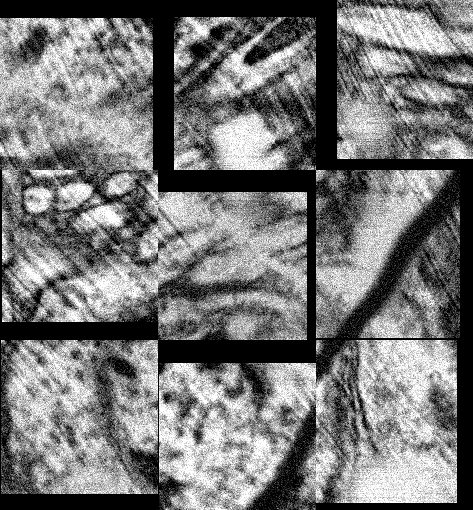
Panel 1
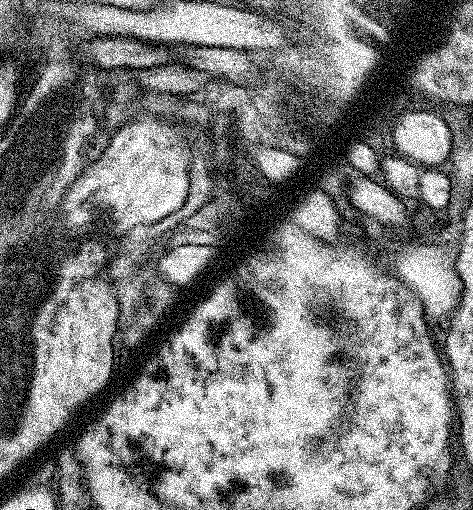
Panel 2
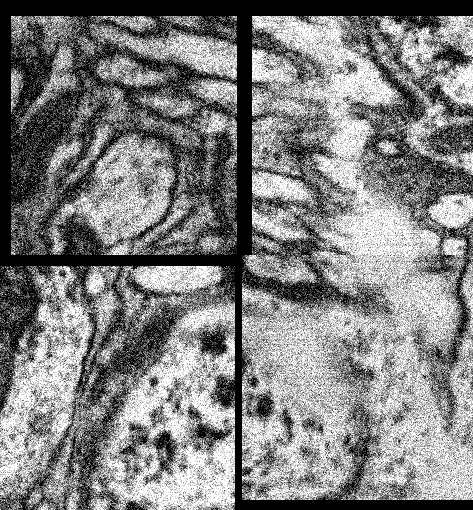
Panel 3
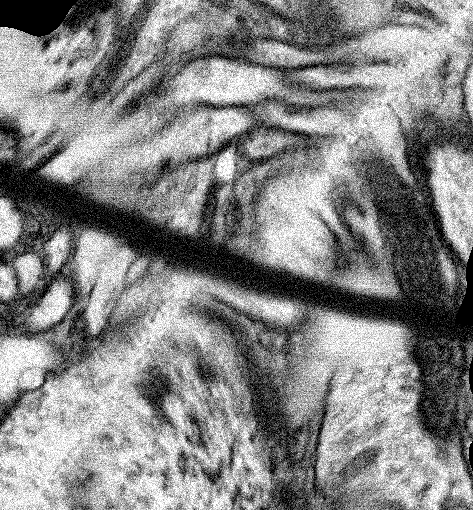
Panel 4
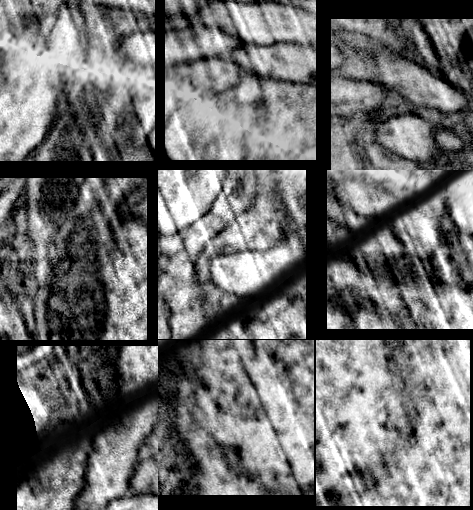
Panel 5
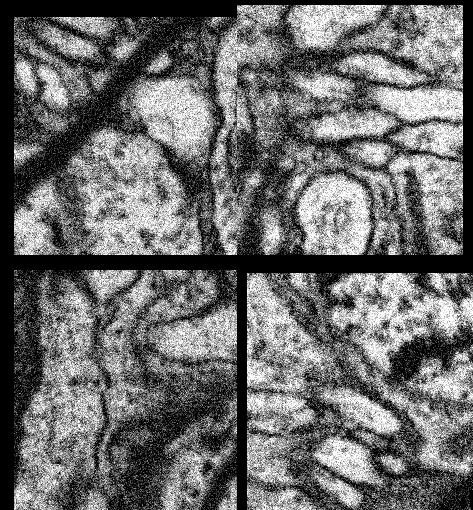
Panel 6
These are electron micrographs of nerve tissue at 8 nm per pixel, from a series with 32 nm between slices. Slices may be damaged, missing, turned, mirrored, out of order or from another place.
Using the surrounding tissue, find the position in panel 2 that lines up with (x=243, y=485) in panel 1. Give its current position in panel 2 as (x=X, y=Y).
(x=228, y=432)

